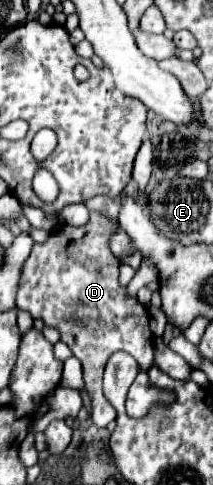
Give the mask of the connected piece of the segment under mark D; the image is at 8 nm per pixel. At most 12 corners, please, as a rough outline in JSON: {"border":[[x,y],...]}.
{"border":[[90,213],[34,245],[18,309],[58,327],[82,361],[92,421],[114,351],[154,365],[148,311],[118,283]]}

